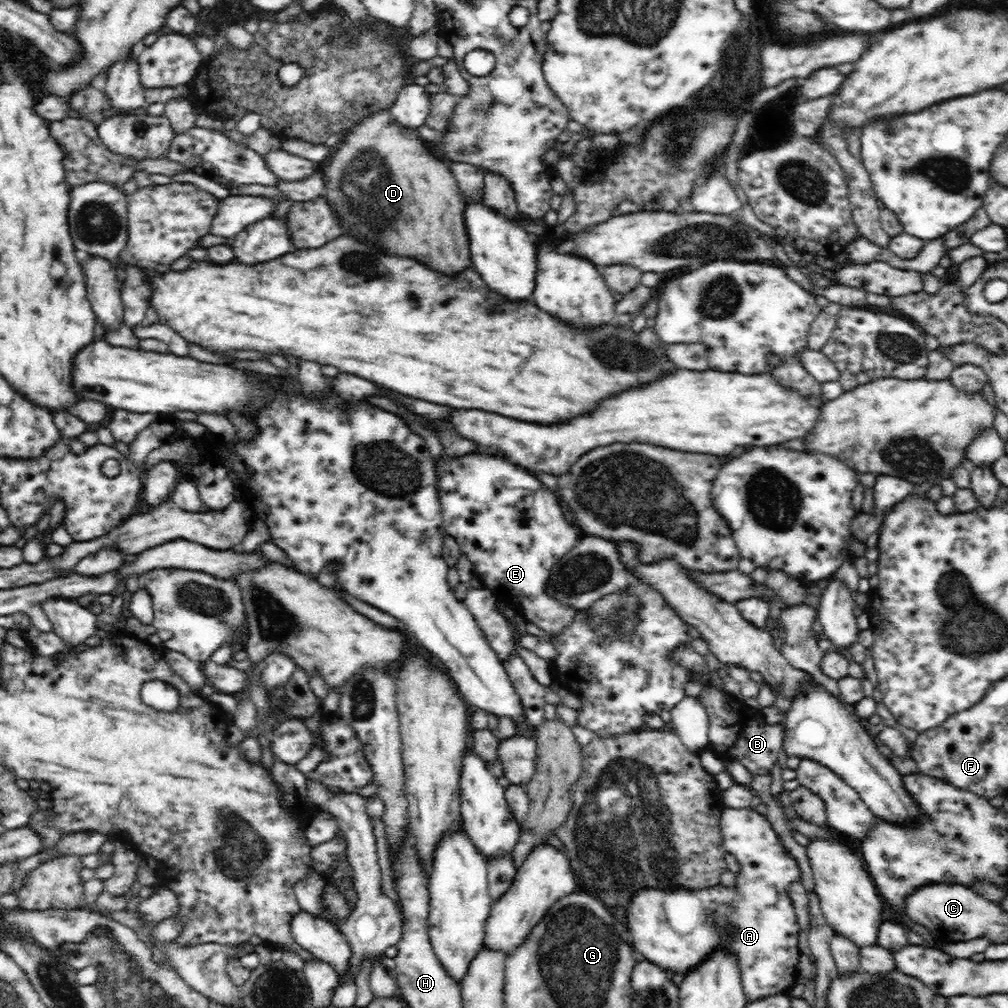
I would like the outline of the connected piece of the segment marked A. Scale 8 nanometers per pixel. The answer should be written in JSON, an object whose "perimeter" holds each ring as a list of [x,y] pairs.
{"perimeter":[[[728,808],[719,817],[719,828],[723,847],[736,857],[740,864],[736,884],[733,887],[722,885],[690,890],[640,890],[634,894],[630,904],[626,906],[627,930],[633,938],[633,947],[640,951],[646,960],[654,962],[660,968],[678,974],[688,974],[698,964],[706,961],[718,948],[730,950],[738,959],[741,972],[741,983],[747,1002],[768,998],[776,994],[788,994],[794,986],[794,978],[798,975],[796,964],[800,960],[801,949],[798,947],[800,925],[792,905],[788,886],[792,882],[800,882],[800,867],[790,851],[782,845],[776,830],[756,810],[748,808]]]}

